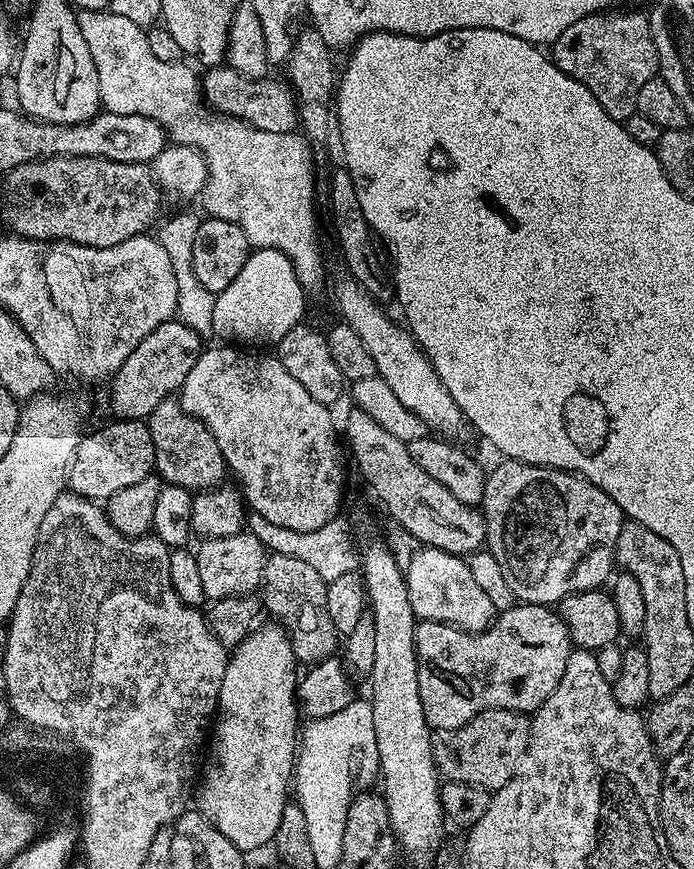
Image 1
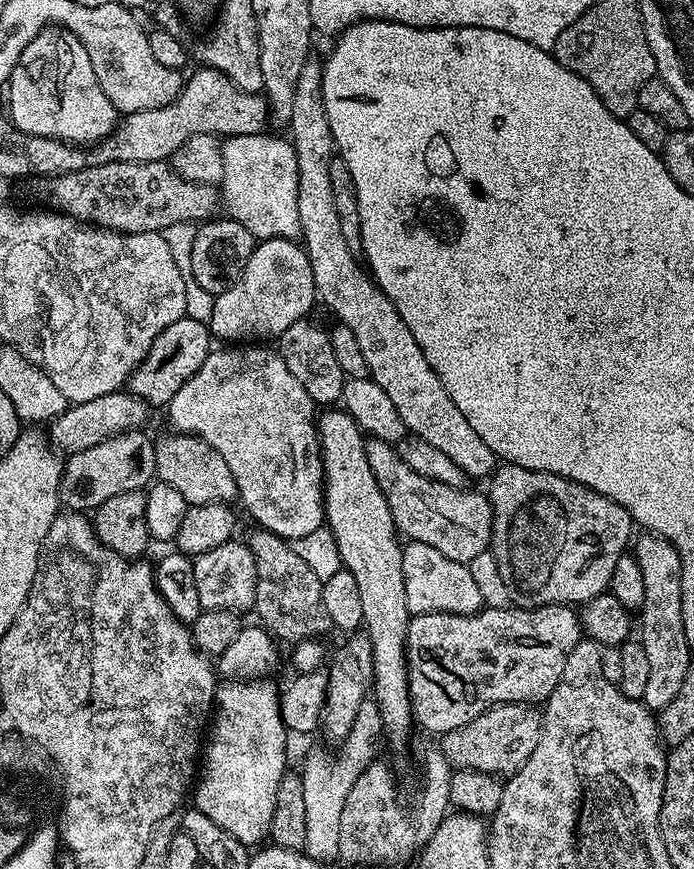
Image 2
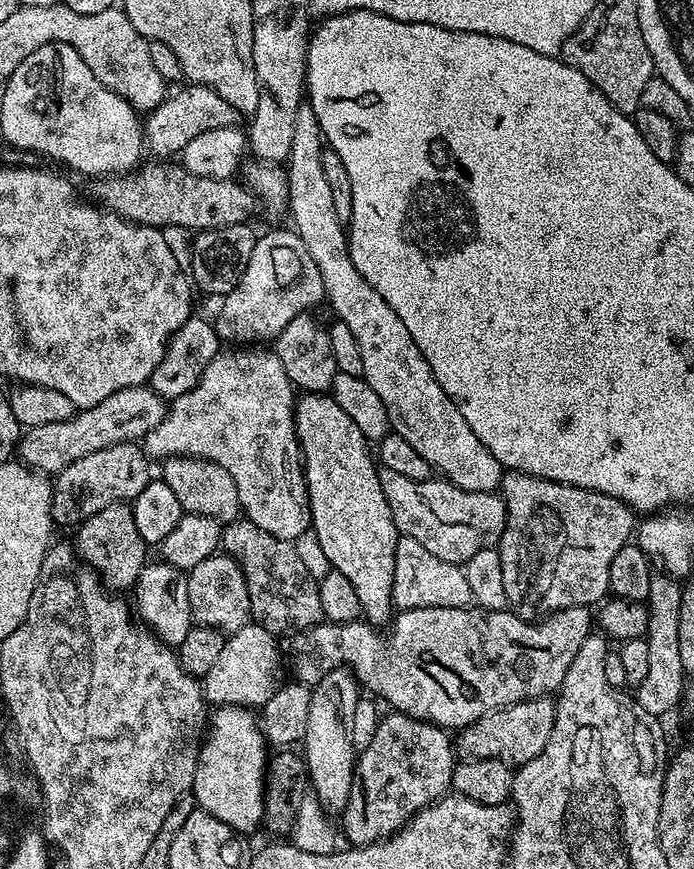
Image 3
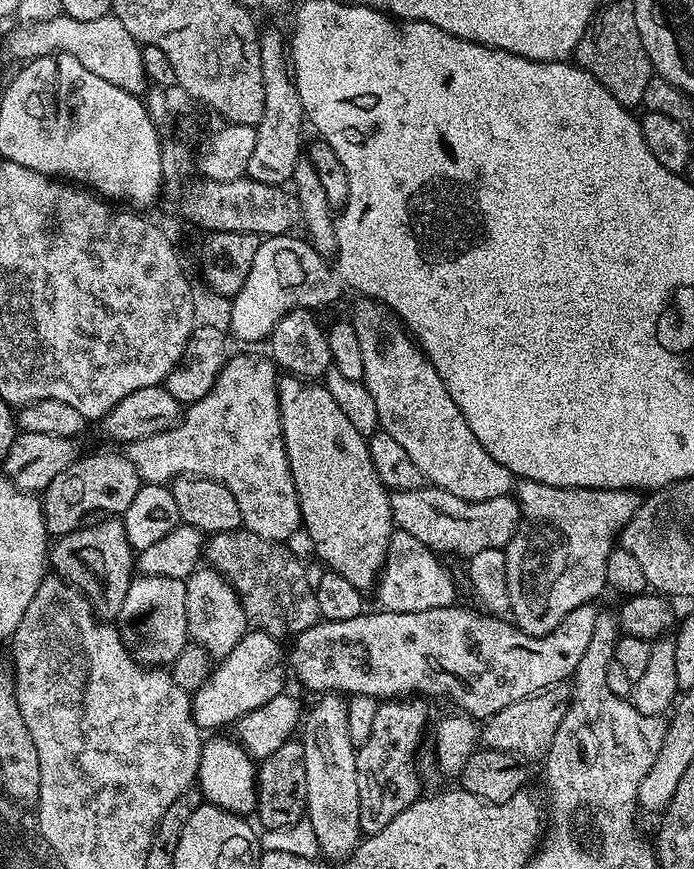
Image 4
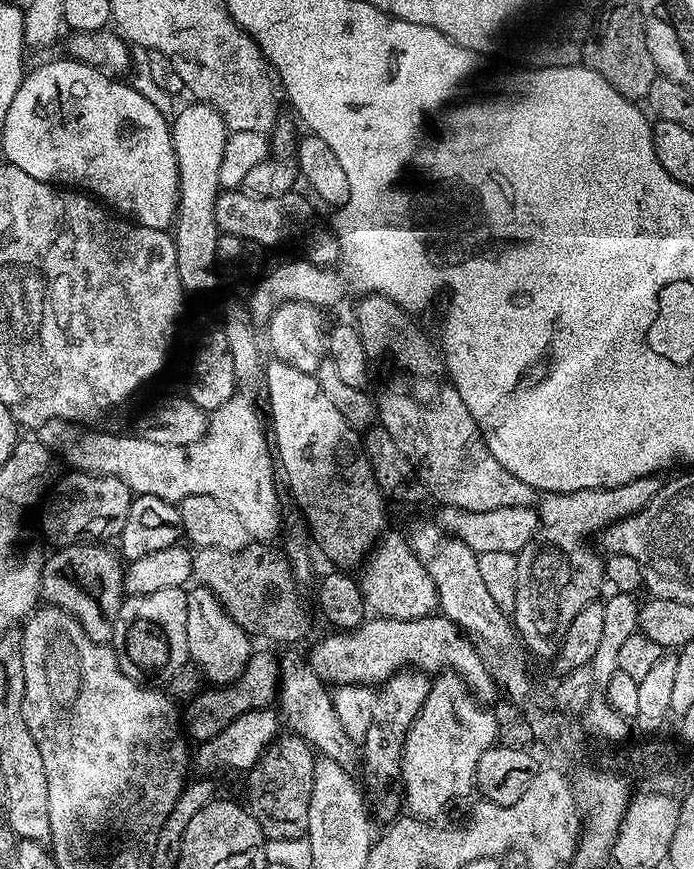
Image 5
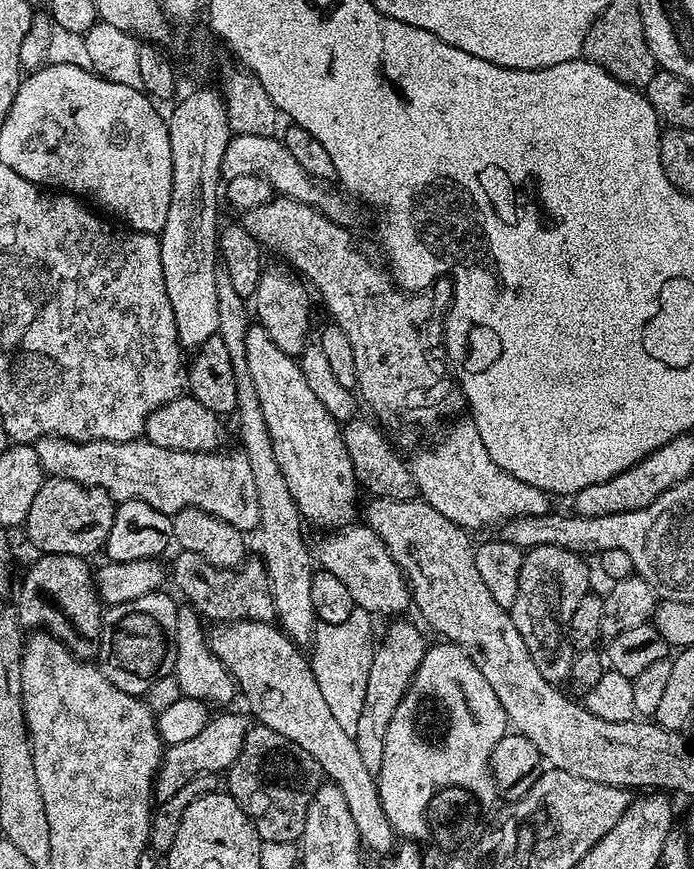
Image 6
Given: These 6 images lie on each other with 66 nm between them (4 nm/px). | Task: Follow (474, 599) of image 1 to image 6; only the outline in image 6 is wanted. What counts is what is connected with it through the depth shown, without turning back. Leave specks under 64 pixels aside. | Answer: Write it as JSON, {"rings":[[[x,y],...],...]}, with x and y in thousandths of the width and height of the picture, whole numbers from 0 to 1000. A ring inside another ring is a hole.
{"rings":[[[529,605],[513,606],[491,608],[468,616],[473,618],[461,626],[461,640],[458,635],[460,652],[497,672],[516,700],[537,707],[549,704],[558,711],[586,705],[582,703],[591,700],[588,664],[571,650],[542,611]]]}

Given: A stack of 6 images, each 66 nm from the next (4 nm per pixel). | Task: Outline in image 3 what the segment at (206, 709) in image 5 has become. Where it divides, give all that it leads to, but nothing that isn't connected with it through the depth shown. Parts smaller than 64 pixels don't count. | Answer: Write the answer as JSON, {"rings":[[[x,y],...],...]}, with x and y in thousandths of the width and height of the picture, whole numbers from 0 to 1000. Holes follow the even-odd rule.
{"rings":[[[359,716],[349,724],[333,728],[323,738],[316,756],[308,761],[305,769],[293,779],[291,791],[295,804],[308,812],[329,814],[343,811],[346,814],[375,815],[392,802],[399,793],[409,787],[409,755],[406,746],[402,746],[402,735],[392,727],[383,725],[379,718]]]}

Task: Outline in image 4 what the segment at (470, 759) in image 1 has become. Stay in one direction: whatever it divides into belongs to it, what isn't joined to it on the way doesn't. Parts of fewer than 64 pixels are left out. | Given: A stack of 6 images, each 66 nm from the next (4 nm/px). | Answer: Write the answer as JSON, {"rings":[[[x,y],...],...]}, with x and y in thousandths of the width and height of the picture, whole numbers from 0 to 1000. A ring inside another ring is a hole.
{"rings":[[[818,785],[771,796],[767,801],[718,817],[718,822],[702,825],[689,842],[690,855],[699,861],[739,865],[761,877],[772,873],[777,876],[788,870],[798,854],[798,845],[804,845],[804,835],[810,835],[810,826],[816,826],[816,817],[823,807],[824,789]]]}

